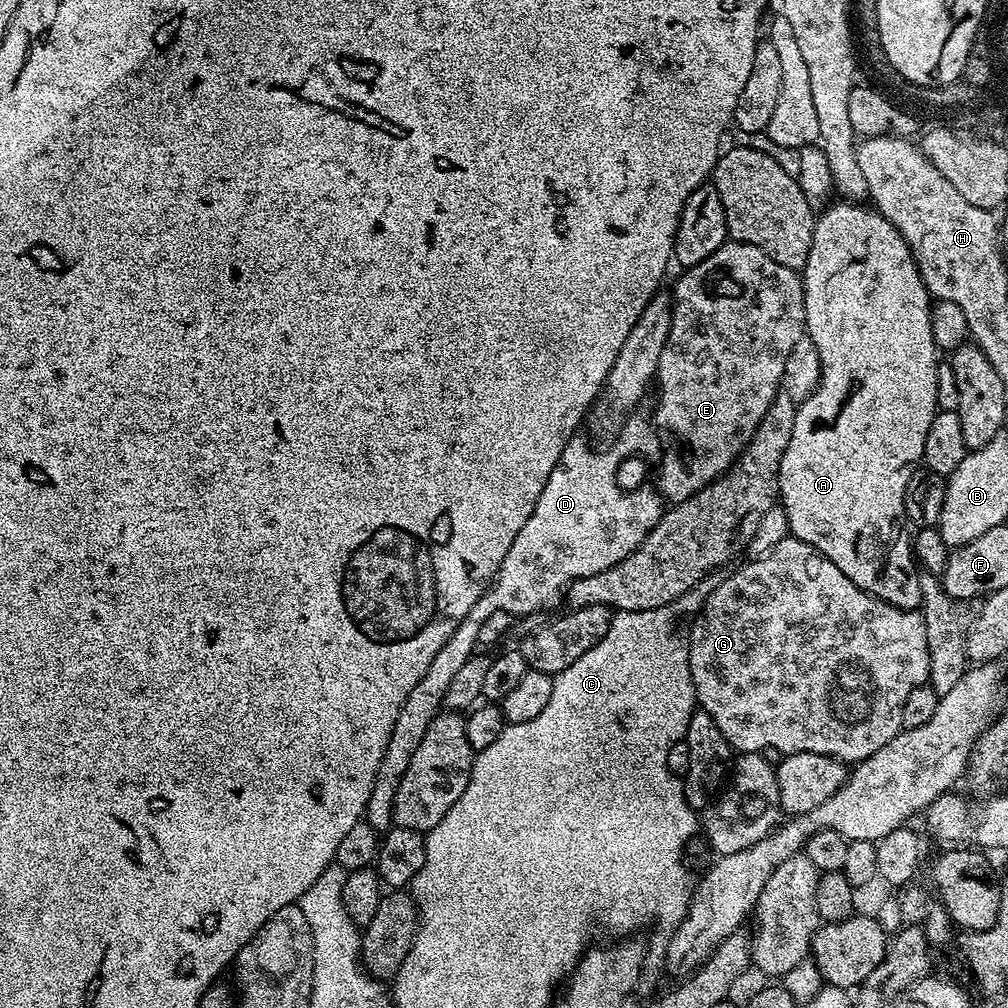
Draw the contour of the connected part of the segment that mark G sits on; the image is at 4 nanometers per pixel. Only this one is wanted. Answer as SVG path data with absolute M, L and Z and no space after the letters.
M786 538L778 542L765 556L758 556L747 561L737 572L732 572L712 593L704 604L704 609L691 621L691 631L688 634L688 650L690 674L693 676L692 690L697 705L710 718L714 718L714 726L722 730L726 742L732 745L737 753L763 753L766 748L773 748L779 754L789 752L809 752L833 756L834 759L852 766L866 759L874 750L882 750L890 738L894 738L902 730L902 705L905 704L910 690L928 683L930 670L930 650L926 644L926 626L923 615L911 608L899 608L887 604L885 600L864 592L830 558L795 538Z

